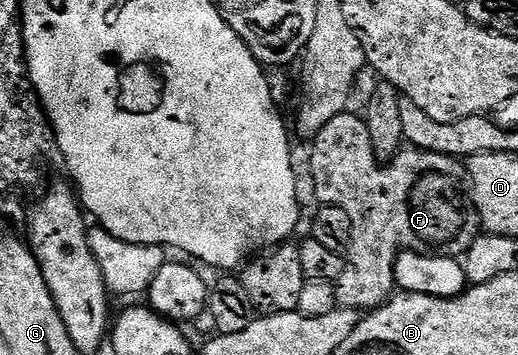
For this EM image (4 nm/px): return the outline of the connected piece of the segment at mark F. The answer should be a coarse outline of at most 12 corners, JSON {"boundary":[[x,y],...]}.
{"boundary":[[359,114],[310,143],[316,203],[353,223],[340,307],[379,309],[405,250],[481,233],[467,167],[374,155]]}

